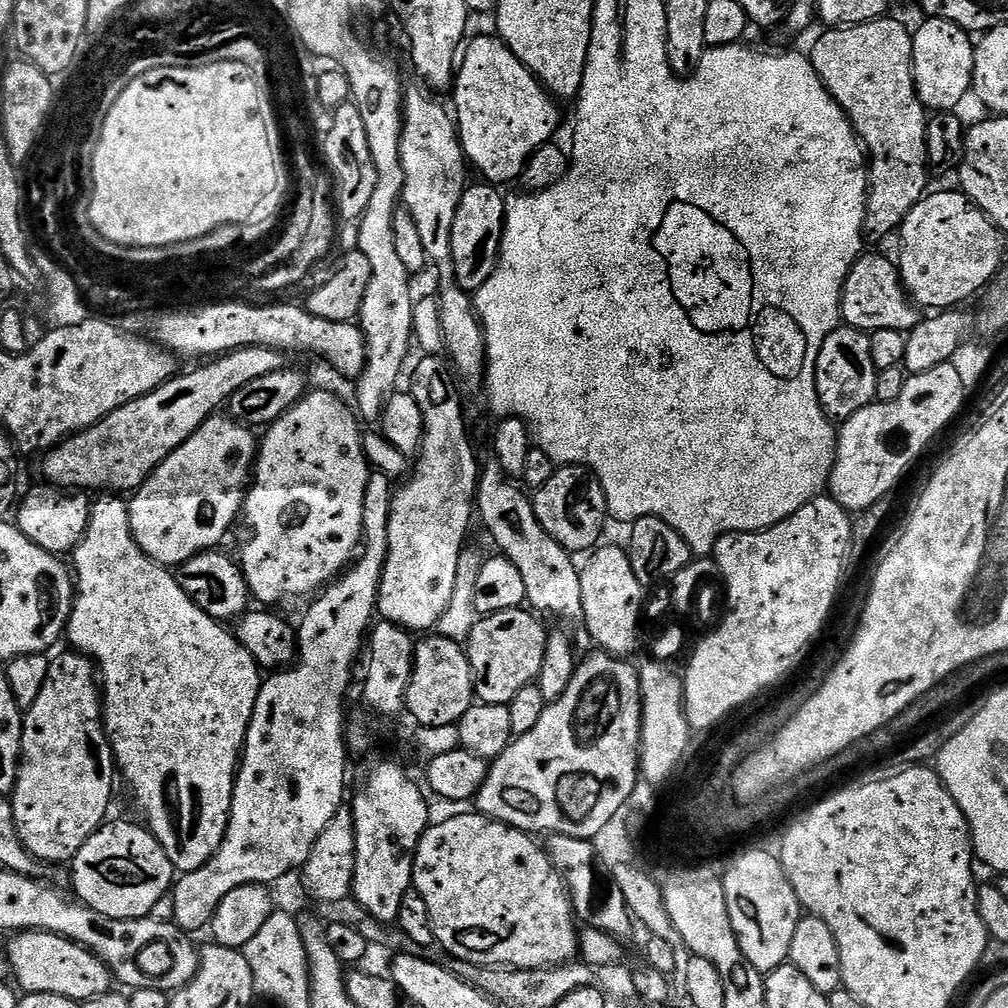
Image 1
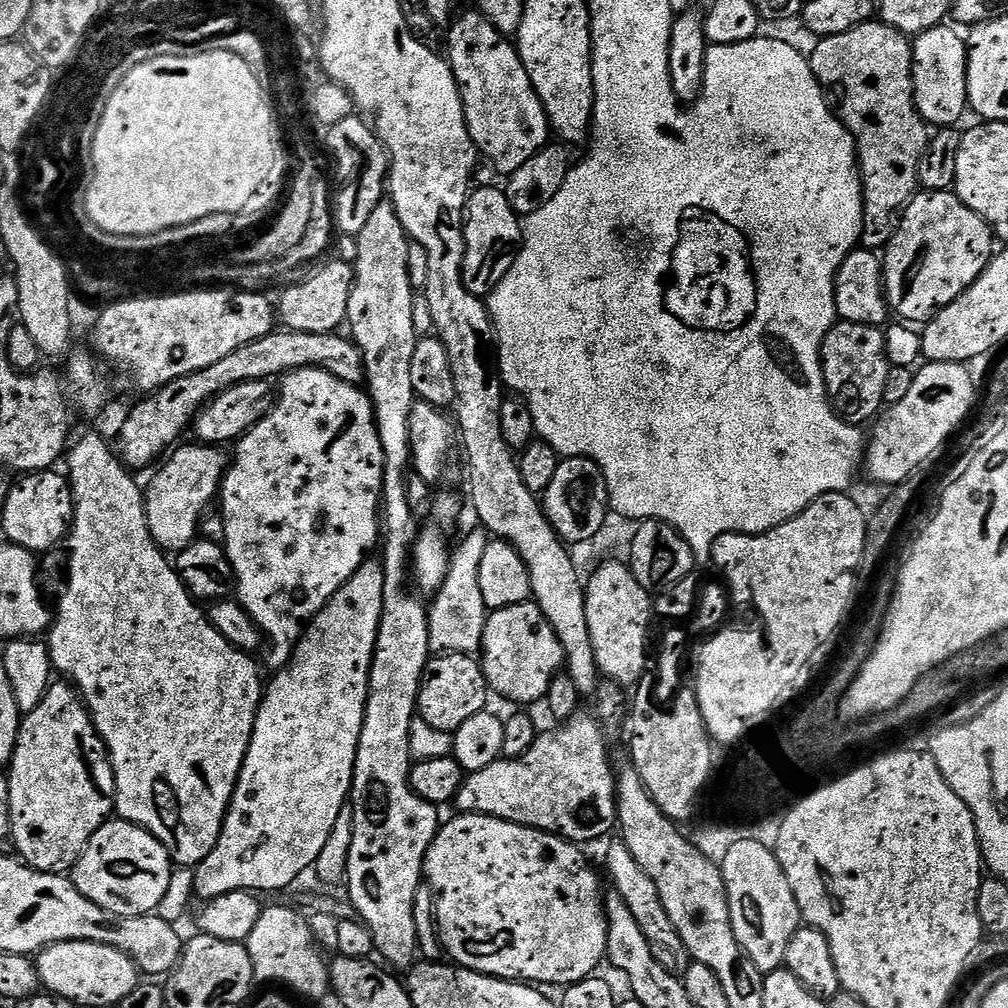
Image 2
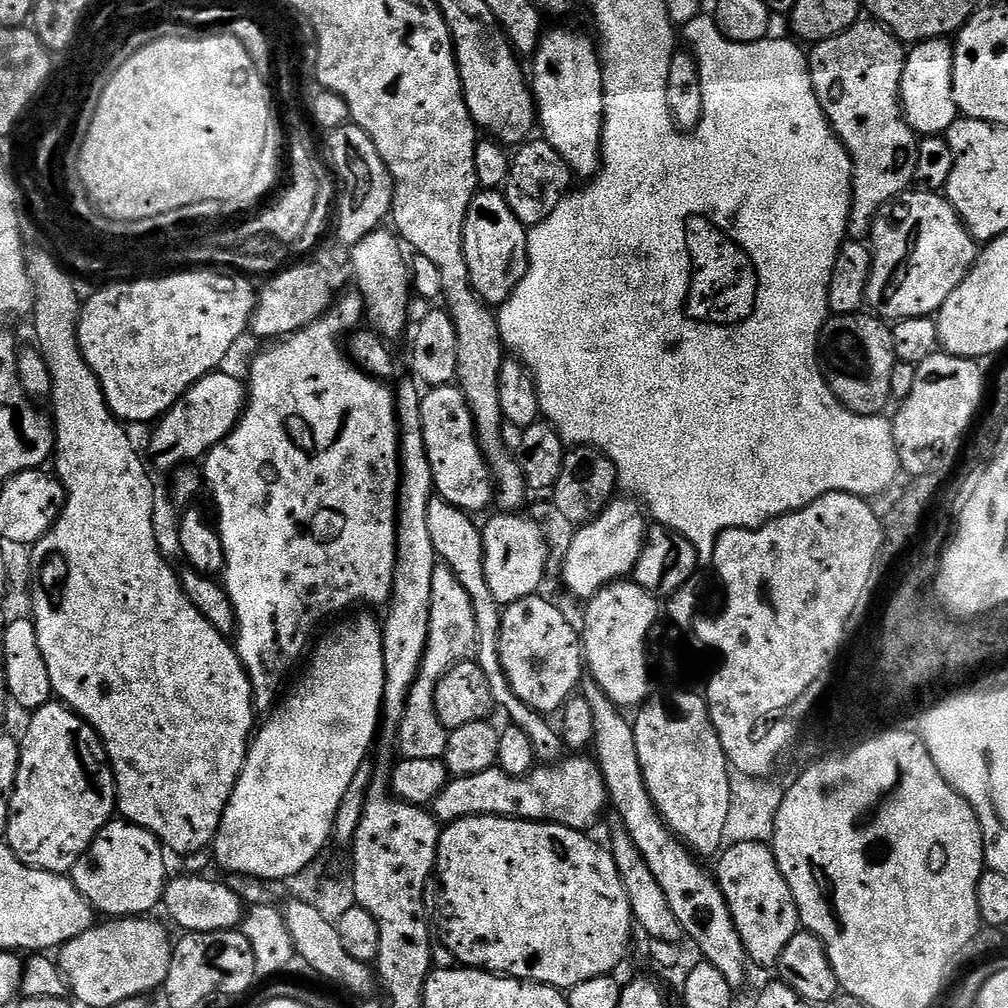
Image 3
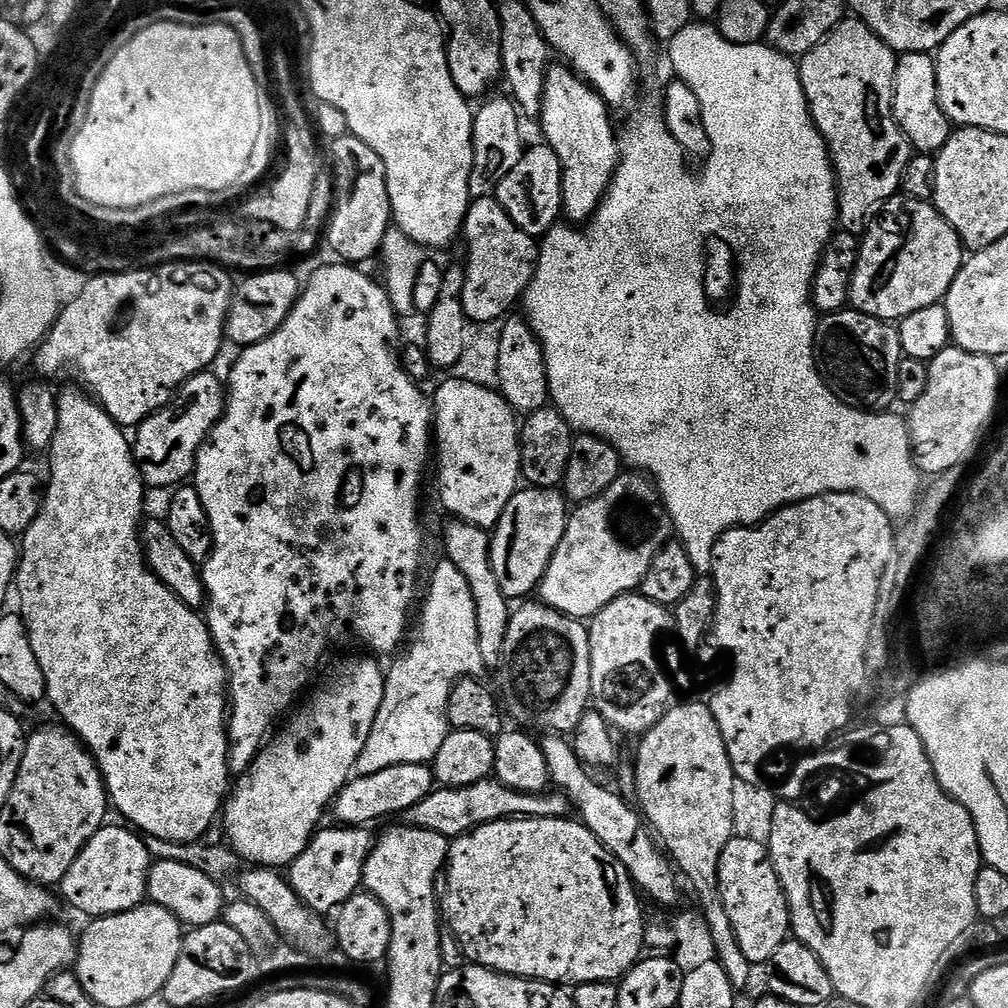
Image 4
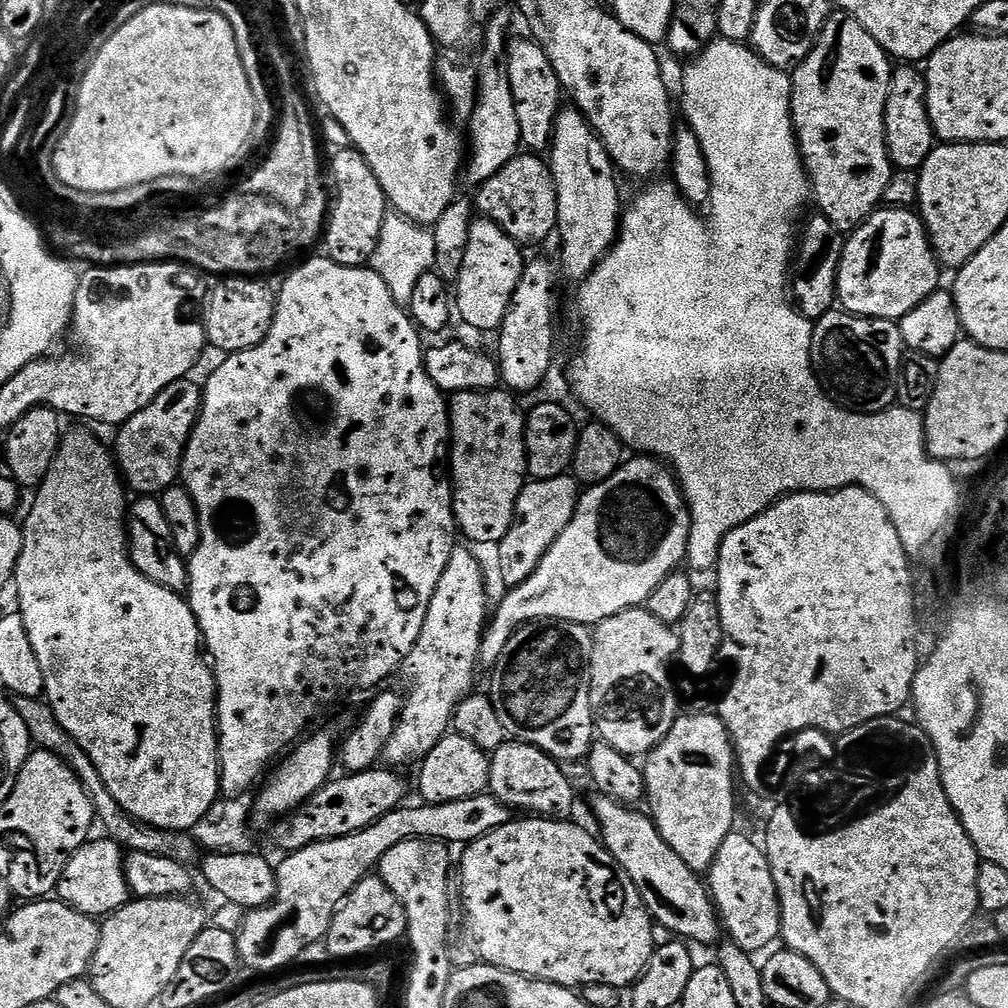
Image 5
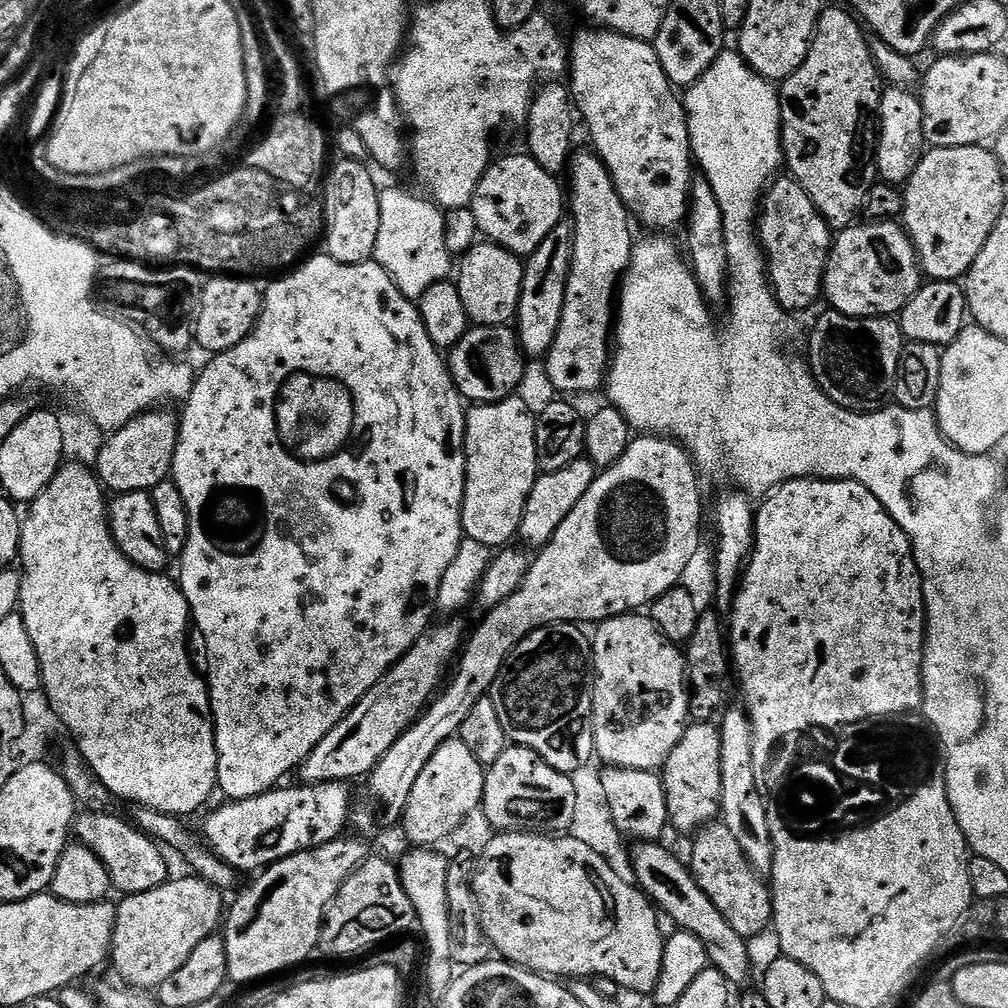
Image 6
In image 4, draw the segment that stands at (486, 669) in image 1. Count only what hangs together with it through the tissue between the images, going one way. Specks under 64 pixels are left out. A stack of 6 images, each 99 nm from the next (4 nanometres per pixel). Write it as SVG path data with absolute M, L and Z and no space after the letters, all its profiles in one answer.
M532 602L521 603L509 618L498 669L499 695L507 715L509 712L520 723L517 725L528 730L541 728L544 734L571 734L582 714L589 711L592 699L588 624L555 612L543 602L528 603Z

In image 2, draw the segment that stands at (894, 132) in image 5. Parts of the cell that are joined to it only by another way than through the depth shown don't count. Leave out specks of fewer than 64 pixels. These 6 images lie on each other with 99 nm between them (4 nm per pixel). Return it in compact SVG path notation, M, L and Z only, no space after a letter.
M949 26L931 28L911 41L912 45L912 98L918 114L929 126L956 126L969 111L968 102L968 45L963 35L959 36Z

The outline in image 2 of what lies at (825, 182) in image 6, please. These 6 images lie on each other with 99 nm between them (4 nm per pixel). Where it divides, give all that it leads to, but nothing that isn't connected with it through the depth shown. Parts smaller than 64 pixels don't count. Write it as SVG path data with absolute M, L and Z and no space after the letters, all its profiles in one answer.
M883 22L859 24L846 30L846 34L826 36L815 43L816 49L810 52L810 63L816 83L830 96L832 92L831 99L838 105L840 123L848 129L856 143L864 194L864 226L859 243L865 248L880 250L888 242L889 233L884 232L888 219L892 215L895 217L917 191L918 162L930 139L929 125L918 114L912 98L912 45L903 32Z

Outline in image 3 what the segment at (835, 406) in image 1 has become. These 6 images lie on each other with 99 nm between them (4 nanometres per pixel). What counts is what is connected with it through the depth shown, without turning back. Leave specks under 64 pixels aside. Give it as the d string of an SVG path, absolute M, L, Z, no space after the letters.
M863 311L852 312L849 316L833 315L828 323L824 325L820 331L820 343L818 345L818 360L822 365L822 371L825 380L828 381L830 390L840 400L841 404L848 407L849 412L857 412L859 416L875 416L885 411L884 407L890 404L892 400L892 391L890 390L890 377L894 375L894 366L898 363L896 359L896 351L894 350L894 338L892 337L892 329L883 319L877 318L875 315L867 314L864 316Z

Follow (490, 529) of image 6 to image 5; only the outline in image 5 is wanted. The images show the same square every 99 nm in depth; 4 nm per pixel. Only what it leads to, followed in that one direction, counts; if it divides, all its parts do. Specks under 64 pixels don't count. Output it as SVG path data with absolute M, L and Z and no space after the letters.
M508 390L487 392L458 392L451 397L448 417L452 423L450 433L450 479L452 482L452 509L457 525L473 540L471 543L499 546L510 530L520 491L528 475L528 458L524 441L525 409L516 405L517 397Z

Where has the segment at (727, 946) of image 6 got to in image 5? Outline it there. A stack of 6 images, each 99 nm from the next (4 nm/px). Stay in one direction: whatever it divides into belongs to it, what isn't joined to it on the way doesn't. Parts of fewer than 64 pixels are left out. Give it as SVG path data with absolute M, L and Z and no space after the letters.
M597 795L595 799L592 812L600 827L599 839L614 862L626 870L630 882L634 882L653 921L670 930L673 937L683 938L693 945L715 945L722 936L722 921L707 883L694 870L690 870L690 866L686 866L686 862L682 862L682 858L678 858L670 846L666 846L666 838L658 834L658 826L647 811L636 812L640 810L608 796Z

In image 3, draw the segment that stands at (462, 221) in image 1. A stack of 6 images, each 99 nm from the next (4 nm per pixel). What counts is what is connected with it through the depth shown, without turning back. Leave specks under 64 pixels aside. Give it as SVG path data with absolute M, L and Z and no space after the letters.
M480 190L466 210L464 257L468 281L476 295L489 306L505 304L528 269L528 228L506 202L503 191Z

